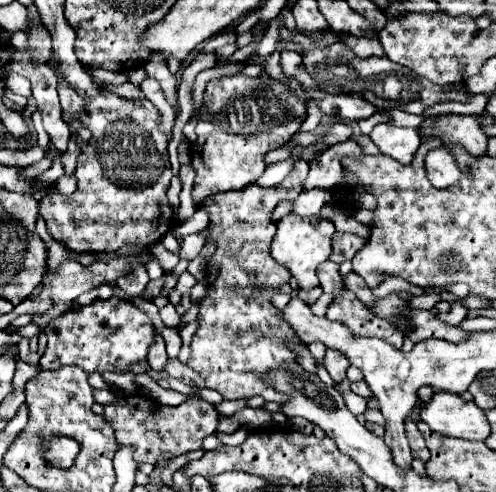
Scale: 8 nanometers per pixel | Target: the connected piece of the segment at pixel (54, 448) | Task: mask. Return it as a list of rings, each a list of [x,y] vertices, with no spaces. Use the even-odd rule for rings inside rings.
[[[56,437],[42,443],[44,457],[50,465],[60,469],[70,469],[80,453],[80,443],[68,437]]]

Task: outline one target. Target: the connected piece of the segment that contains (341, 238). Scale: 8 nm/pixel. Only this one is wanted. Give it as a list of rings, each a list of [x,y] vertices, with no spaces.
[[[336,232],[334,233],[334,239],[332,239],[330,259],[336,261],[336,263],[352,259],[364,245],[366,245],[366,241],[356,234]]]

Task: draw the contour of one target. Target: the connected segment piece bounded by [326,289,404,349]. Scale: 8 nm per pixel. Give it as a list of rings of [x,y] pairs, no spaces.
[[[348,289],[334,297],[334,301],[328,305],[326,317],[346,325],[354,337],[375,337],[388,341],[396,349],[402,347],[404,333],[388,321],[372,315],[368,307]]]

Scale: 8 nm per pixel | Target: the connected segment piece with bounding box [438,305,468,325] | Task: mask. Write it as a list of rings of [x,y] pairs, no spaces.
[[[454,305],[454,309],[452,309],[450,313],[438,313],[438,315],[440,315],[440,319],[444,319],[446,323],[454,323],[454,325],[458,325],[458,323],[468,315],[468,311],[466,311],[466,307]]]

